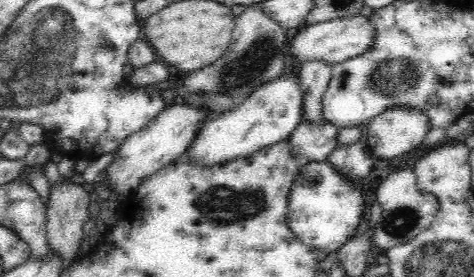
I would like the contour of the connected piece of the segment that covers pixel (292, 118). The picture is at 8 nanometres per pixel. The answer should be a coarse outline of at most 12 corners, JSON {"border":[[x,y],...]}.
{"border":[[295,75],[212,114],[185,154],[227,162],[283,141],[302,120]]}

